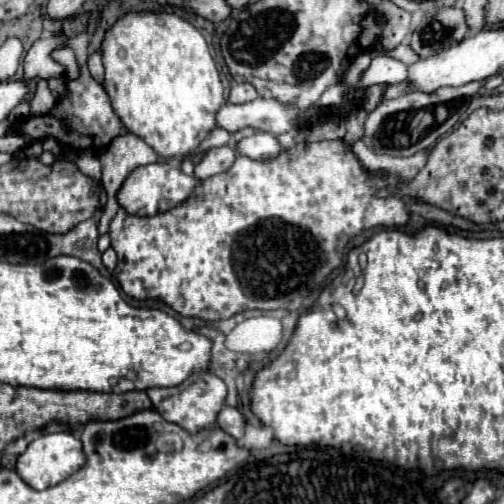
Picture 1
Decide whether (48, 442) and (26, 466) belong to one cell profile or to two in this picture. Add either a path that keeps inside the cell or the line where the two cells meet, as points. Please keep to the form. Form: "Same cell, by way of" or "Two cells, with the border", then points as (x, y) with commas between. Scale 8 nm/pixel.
Same cell, by way of (47, 453), (28, 470)

